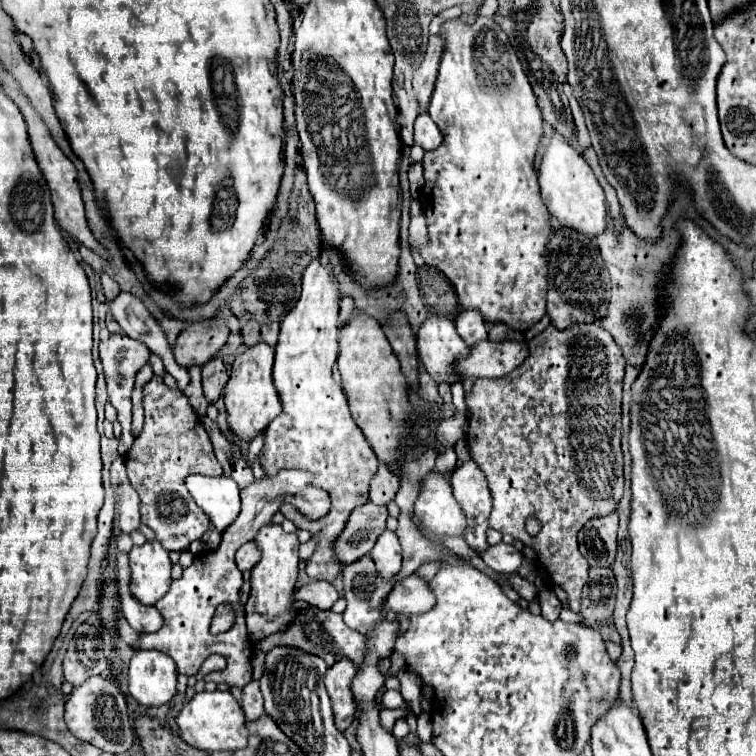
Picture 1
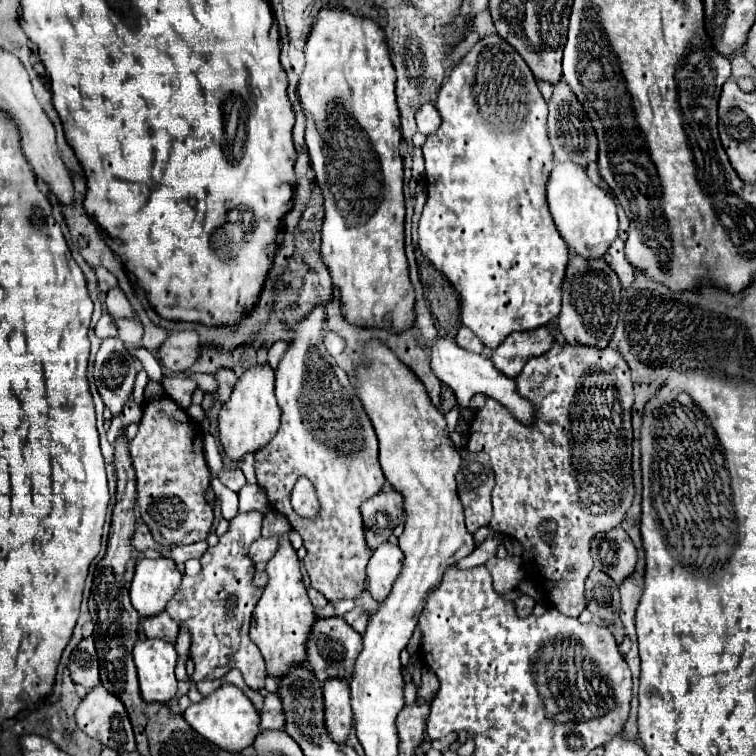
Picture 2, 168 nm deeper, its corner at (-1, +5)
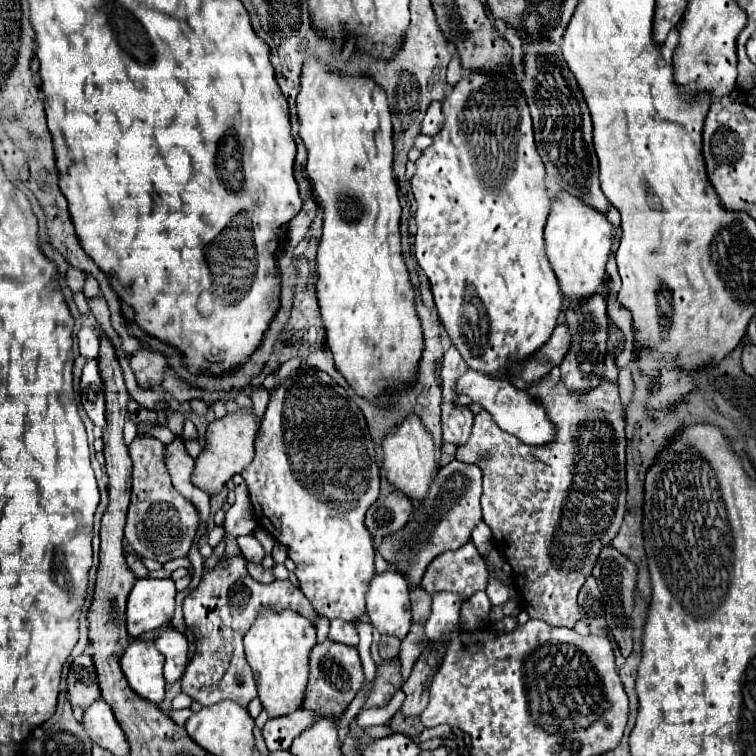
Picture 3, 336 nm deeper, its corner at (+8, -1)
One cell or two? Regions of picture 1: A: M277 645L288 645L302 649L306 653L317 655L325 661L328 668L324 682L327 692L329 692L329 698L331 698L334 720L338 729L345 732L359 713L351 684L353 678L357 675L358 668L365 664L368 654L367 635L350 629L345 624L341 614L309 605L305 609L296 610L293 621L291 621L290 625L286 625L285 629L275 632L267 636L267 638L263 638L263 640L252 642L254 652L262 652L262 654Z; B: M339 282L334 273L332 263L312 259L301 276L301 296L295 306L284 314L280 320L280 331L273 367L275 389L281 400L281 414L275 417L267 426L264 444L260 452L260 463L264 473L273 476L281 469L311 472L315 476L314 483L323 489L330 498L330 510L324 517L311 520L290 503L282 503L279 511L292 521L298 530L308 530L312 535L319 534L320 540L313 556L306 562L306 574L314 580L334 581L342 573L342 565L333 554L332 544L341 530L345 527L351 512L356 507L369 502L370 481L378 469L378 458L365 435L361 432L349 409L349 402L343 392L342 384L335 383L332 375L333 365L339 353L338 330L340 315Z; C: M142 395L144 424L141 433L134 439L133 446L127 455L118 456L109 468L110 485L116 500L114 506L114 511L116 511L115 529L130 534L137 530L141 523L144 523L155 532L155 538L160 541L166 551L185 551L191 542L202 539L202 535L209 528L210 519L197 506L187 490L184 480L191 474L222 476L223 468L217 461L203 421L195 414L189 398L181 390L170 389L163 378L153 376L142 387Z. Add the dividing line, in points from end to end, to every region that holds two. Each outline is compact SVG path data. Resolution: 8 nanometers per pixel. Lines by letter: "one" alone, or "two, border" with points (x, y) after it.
A: two, border (328, 667), (340, 658), (347, 657), (357, 668)
B: one
C: two, border (124, 456), (126, 476), (130, 485), (138, 494), (139, 517), (142, 522)

